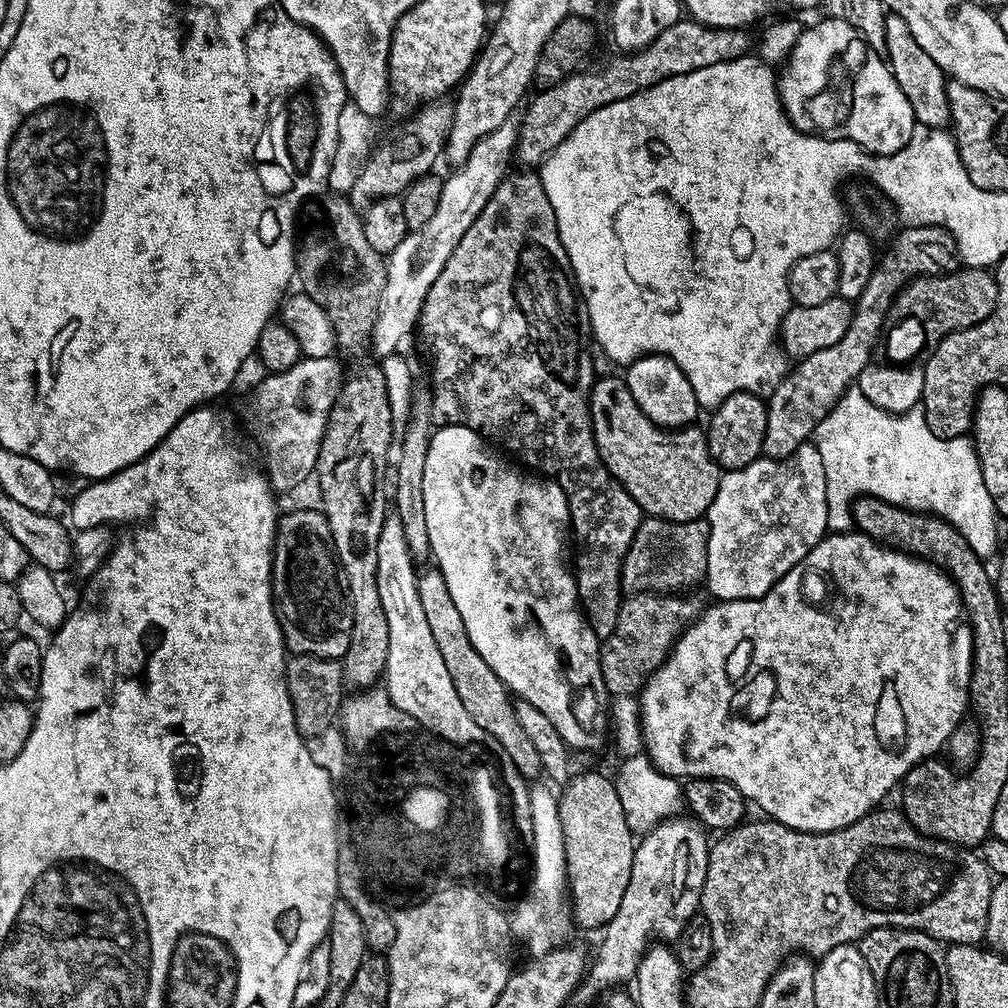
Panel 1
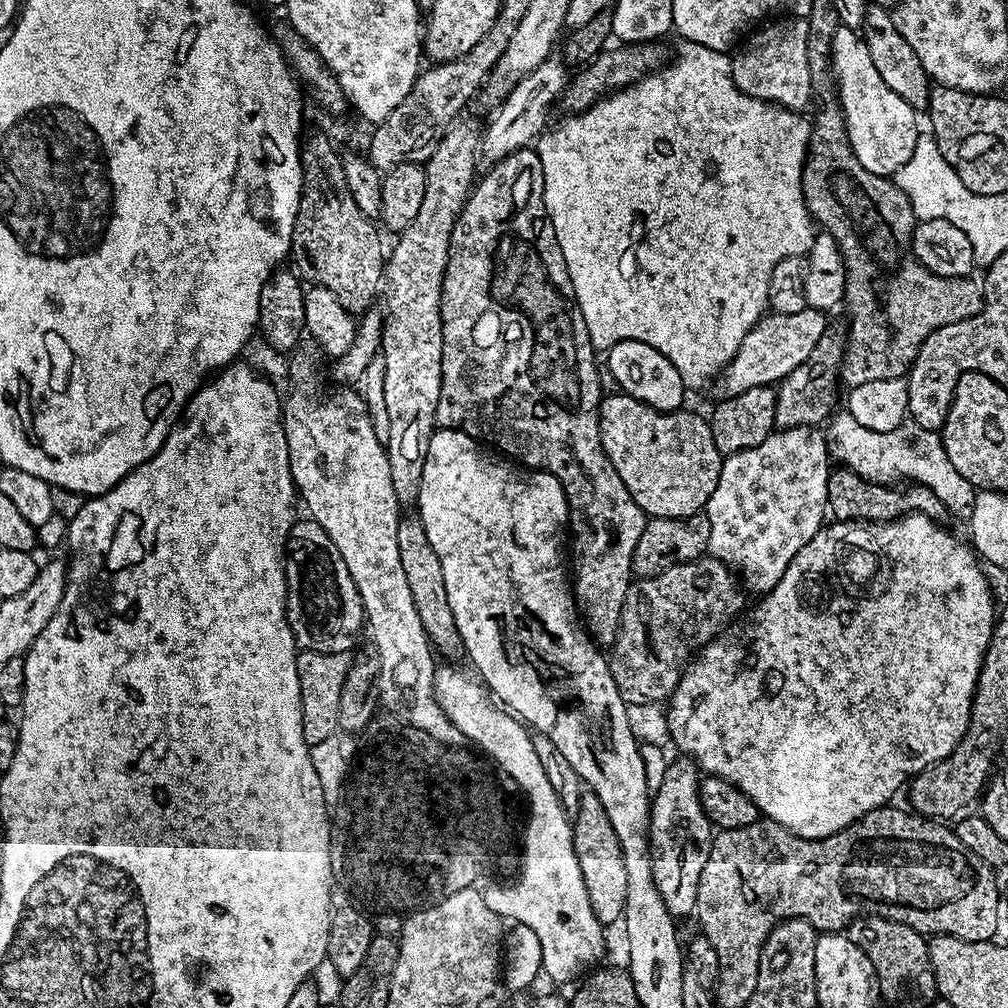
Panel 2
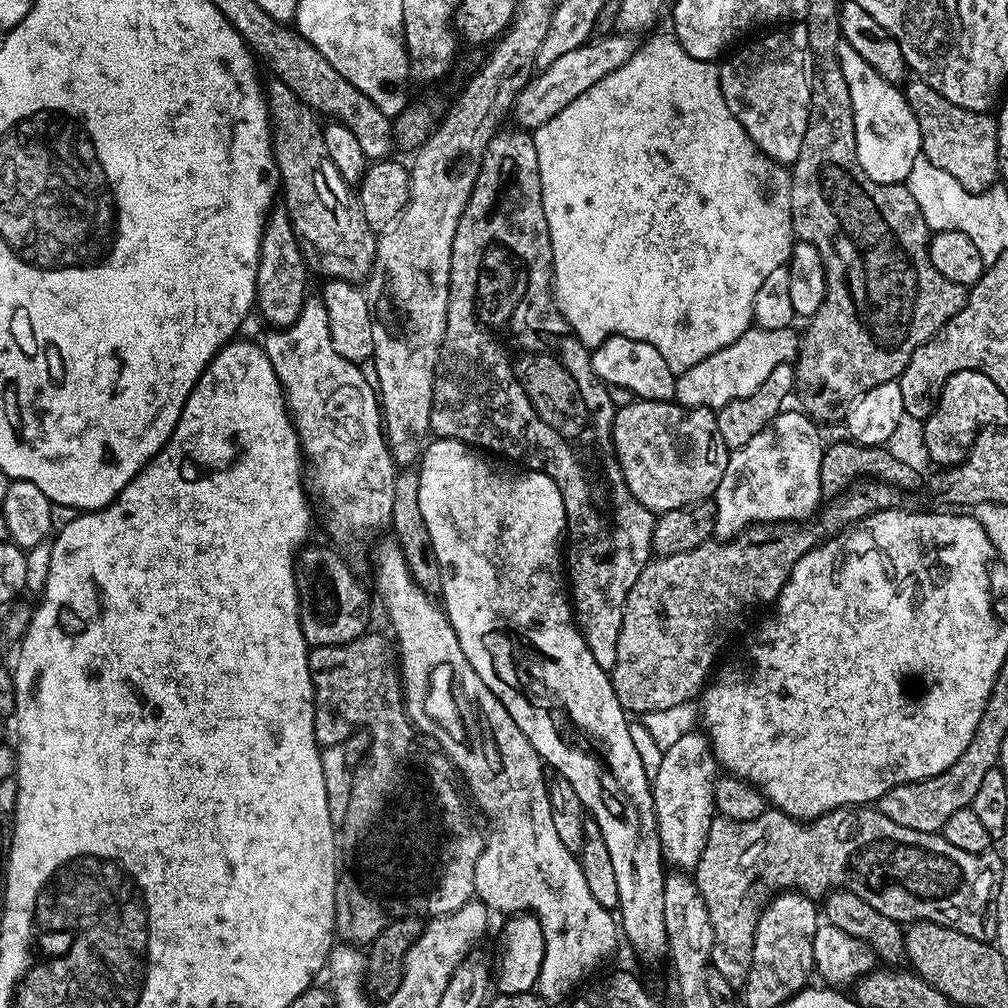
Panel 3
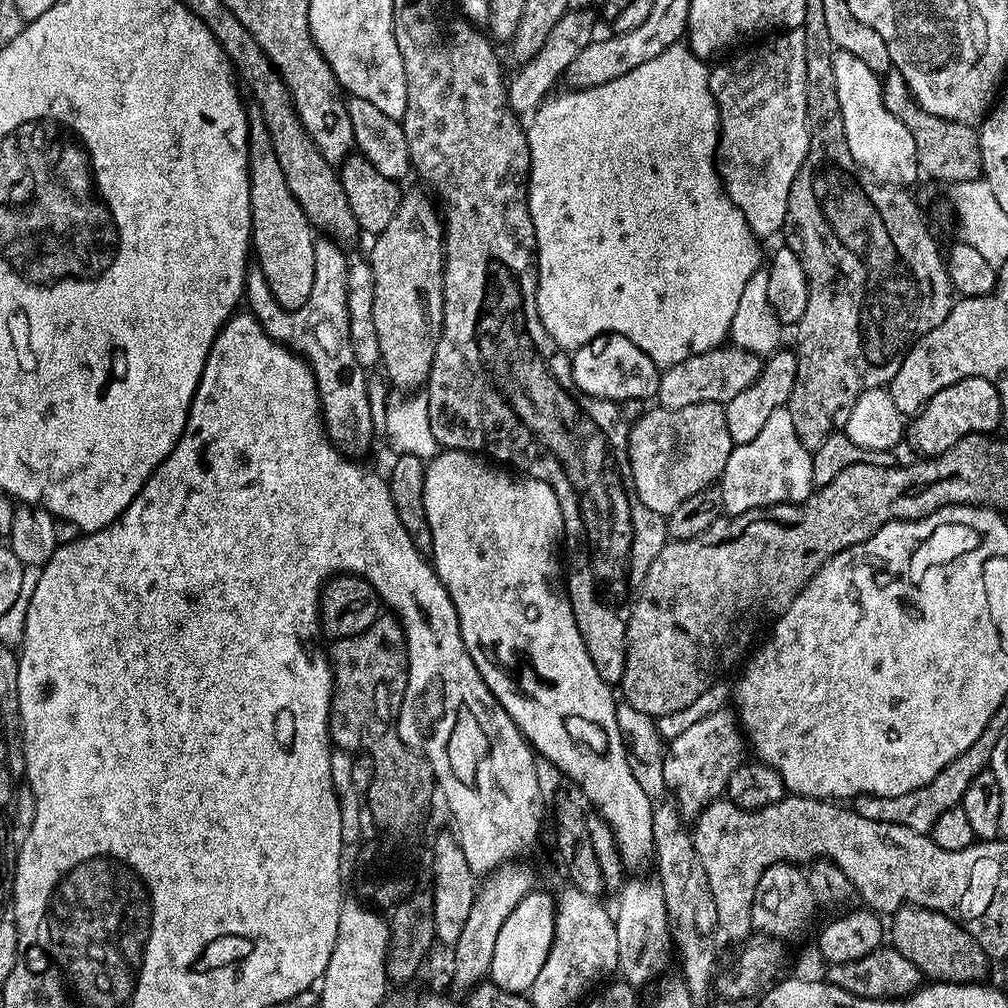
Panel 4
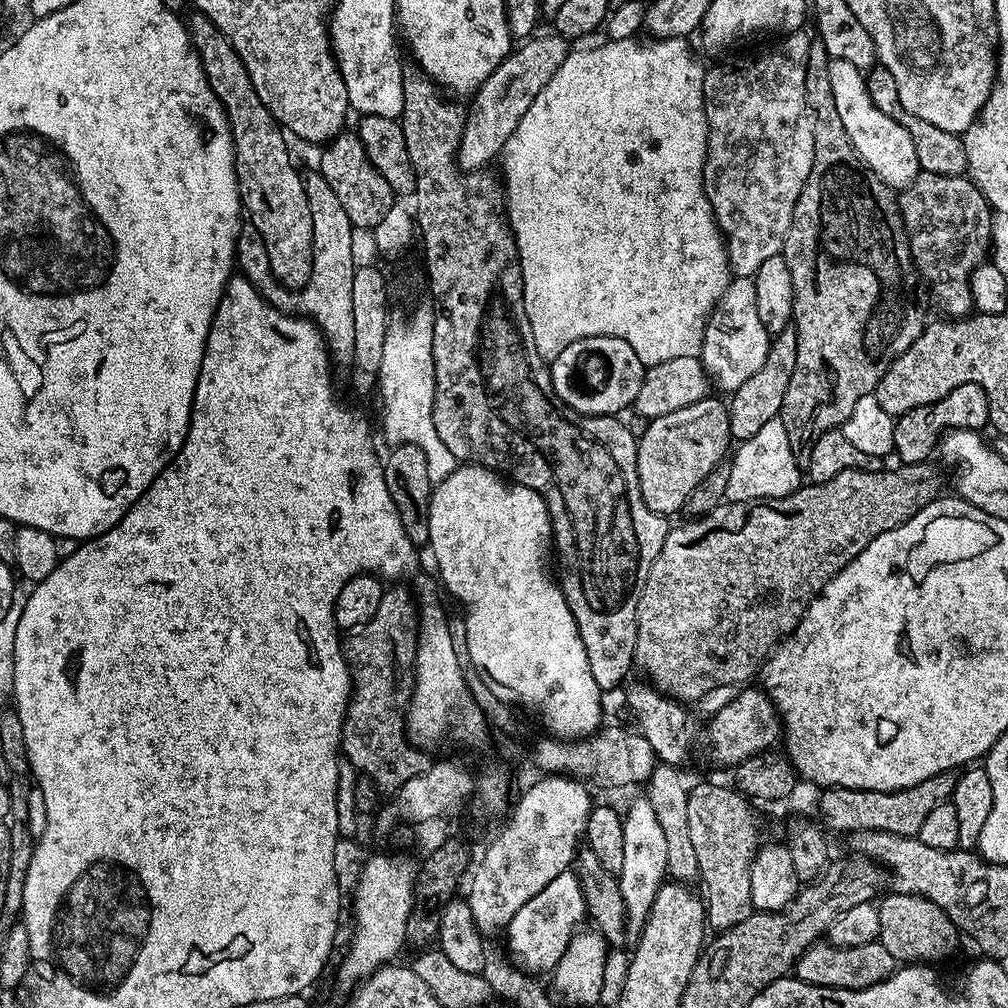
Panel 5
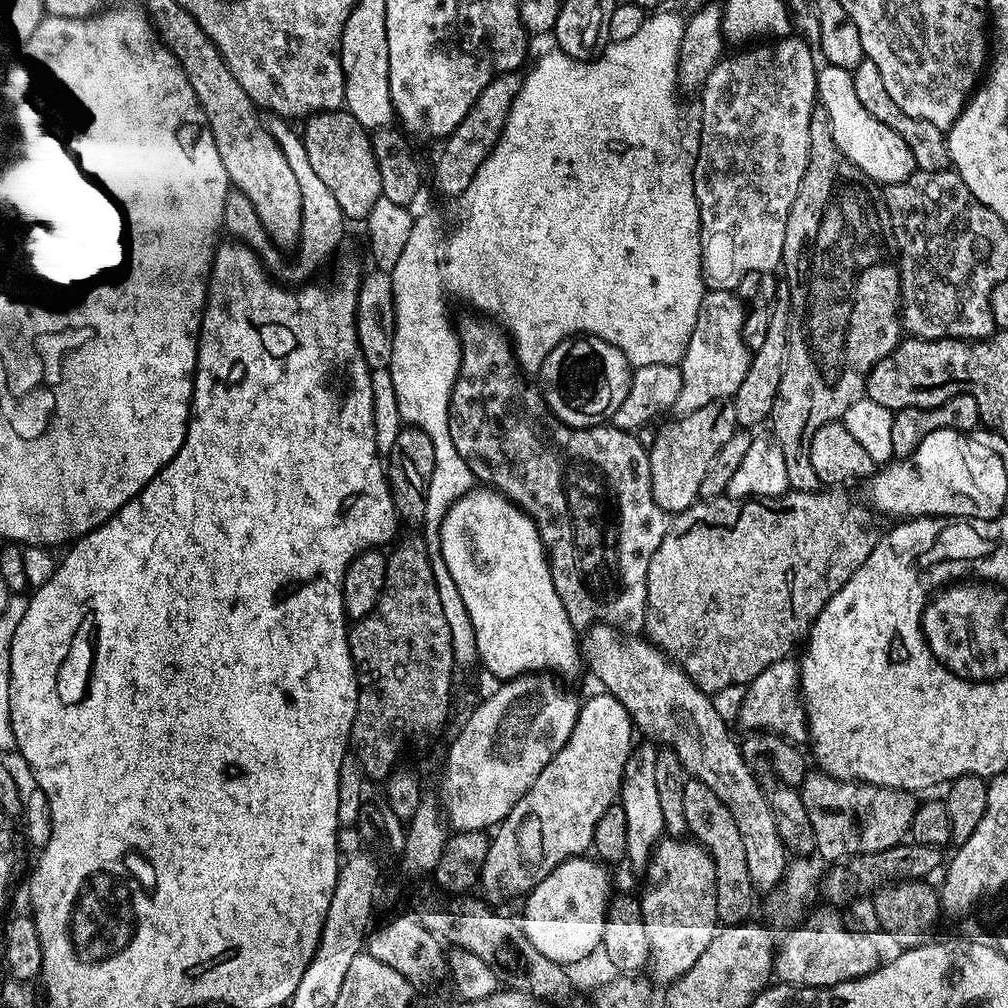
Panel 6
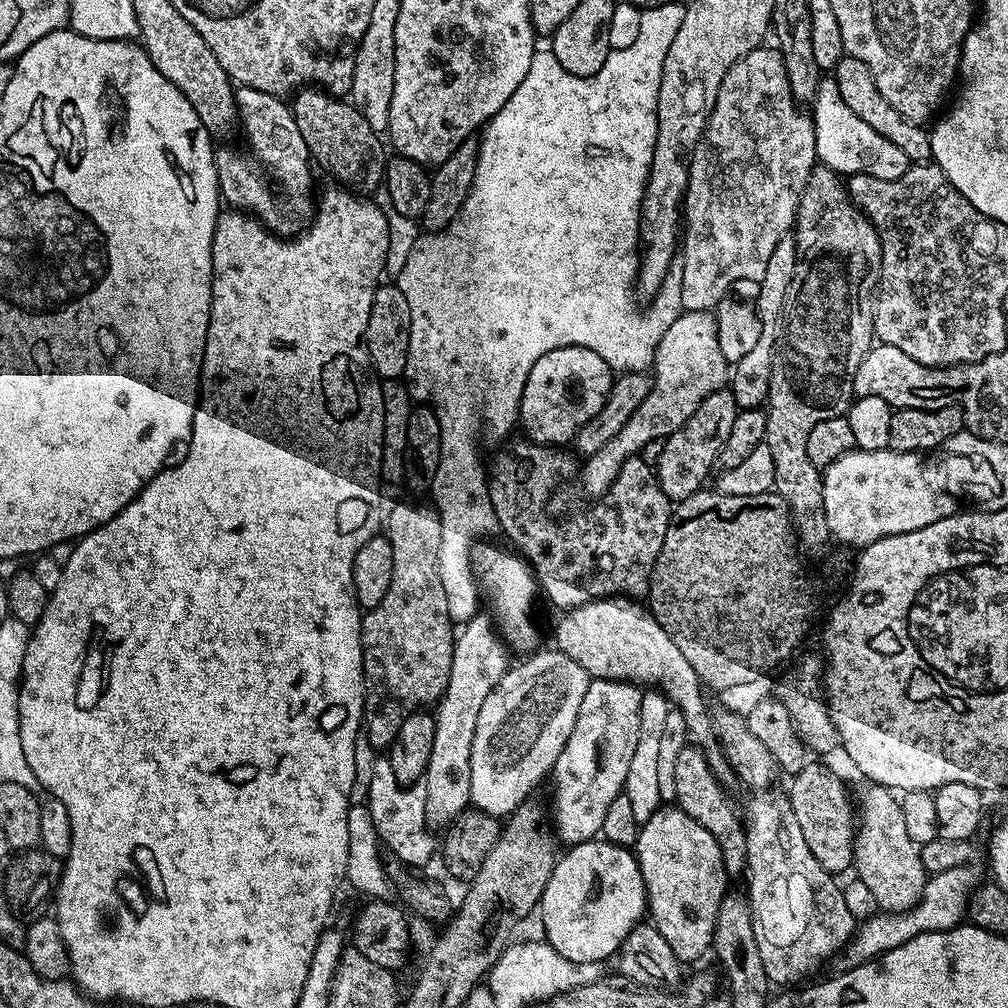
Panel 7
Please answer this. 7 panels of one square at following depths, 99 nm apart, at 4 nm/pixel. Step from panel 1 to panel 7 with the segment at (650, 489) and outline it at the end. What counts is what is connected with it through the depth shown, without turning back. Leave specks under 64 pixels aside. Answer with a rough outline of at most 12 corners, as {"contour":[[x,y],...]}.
{"contour":[[731,390],[711,392],[654,471],[669,501],[705,487],[730,438]]}

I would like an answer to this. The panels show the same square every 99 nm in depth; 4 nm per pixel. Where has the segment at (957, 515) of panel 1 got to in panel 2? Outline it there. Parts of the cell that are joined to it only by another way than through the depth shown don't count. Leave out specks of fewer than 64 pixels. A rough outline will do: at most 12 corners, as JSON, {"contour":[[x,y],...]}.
{"contour":[[846,410],[830,452],[875,484],[921,484],[949,513],[968,514],[977,489],[937,433],[871,432]]}

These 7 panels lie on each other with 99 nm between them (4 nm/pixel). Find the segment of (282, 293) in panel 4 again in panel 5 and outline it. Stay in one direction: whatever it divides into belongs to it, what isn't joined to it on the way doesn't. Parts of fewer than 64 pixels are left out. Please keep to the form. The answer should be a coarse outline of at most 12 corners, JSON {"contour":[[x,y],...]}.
{"contour":[[188,37],[228,124],[243,211],[280,286],[311,272],[311,208],[228,37]]}

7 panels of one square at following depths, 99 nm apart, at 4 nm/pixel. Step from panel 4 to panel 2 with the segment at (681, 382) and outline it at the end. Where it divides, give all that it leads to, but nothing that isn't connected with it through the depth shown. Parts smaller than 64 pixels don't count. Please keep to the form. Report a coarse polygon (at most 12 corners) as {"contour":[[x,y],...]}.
{"contour":[[825,313],[760,317],[722,373],[725,397],[779,385],[814,354]]}

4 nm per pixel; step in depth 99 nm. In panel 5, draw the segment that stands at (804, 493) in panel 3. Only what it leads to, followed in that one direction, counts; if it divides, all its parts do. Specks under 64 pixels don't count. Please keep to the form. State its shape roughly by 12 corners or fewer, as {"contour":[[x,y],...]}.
{"contour":[[780,419],[731,453],[729,501],[782,498],[802,469]]}

